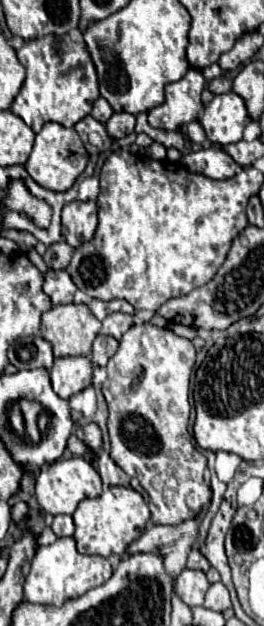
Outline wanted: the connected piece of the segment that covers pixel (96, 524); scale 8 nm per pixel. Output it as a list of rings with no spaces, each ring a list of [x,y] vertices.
[[[110,487],[106,489],[98,499],[84,499],[78,509],[74,511],[74,539],[78,545],[78,551],[84,555],[100,555],[108,557],[112,553],[122,555],[126,547],[142,535],[150,521],[150,509],[142,495],[134,491],[132,487]]]

